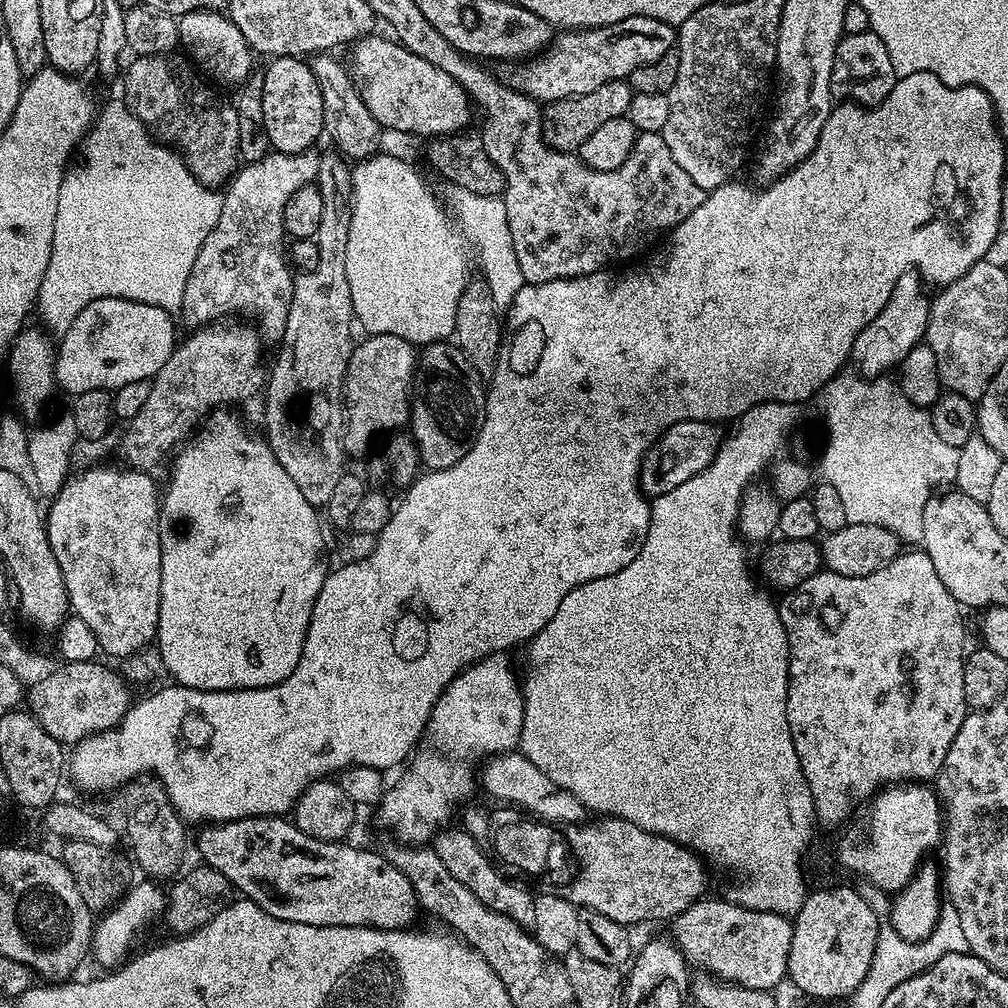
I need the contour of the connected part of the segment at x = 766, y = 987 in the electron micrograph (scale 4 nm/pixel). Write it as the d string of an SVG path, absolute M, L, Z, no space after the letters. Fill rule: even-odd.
M701 898L689 906L684 913L671 921L671 939L684 955L689 965L697 964L709 977L726 984L737 984L763 992L773 990L788 974L790 942L792 941L792 920L773 912L751 912L731 899L708 900Z

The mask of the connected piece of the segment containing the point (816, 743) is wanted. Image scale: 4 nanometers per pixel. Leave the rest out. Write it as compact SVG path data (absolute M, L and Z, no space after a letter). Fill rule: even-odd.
M923 550L901 551L894 562L862 578L846 578L842 574L821 570L815 576L806 578L802 586L785 591L781 596L784 597L778 600L778 611L788 635L786 714L790 734L794 738L794 750L798 750L798 762L810 786L815 819L819 823L821 820L828 828L836 828L847 822L852 804L860 804L864 799L867 801L875 797L885 786L893 782L928 782L939 776L950 742L954 742L970 709L963 690L966 647L964 648L964 620L960 617L962 605L954 599L950 590L946 590L946 586L942 586L942 578L938 578L938 570L934 570L934 562L930 562L928 555Z

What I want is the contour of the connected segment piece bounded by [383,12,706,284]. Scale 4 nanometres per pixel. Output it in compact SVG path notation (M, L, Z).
M390 12L390 16L392 16L392 21L390 22L390 18L386 18L383 23L389 29L394 30L395 39L400 41L406 50L418 54L418 58L426 58L426 62L430 62L430 66L434 66L438 70L450 74L450 78L454 78L454 82L461 84L464 91L474 101L475 107L478 109L478 120L480 116L480 129L478 129L480 141L486 150L486 154L491 158L492 164L504 176L504 195L502 199L506 206L506 218L510 226L510 238L514 242L514 254L518 258L518 270L522 270L522 278L525 284L541 284L542 282L550 282L551 280L573 280L575 276L585 276L591 272L607 269L609 266L612 266L615 260L628 260L631 256L638 255L659 232L665 231L664 233L667 233L669 230L678 227L683 220L690 218L690 214L694 214L694 210L698 210L698 206L702 206L706 189L698 186L698 182L694 182L694 178L690 178L690 174L686 174L686 170L682 170L682 166L678 166L678 162L674 162L674 154L670 154L670 146L666 146L661 133L639 133L636 138L634 150L630 150L630 158L626 158L626 162L622 162L622 166L618 166L618 170L606 170L603 172L602 170L588 168L580 161L579 155L571 152L557 152L555 148L552 148L544 141L542 118L540 117L542 108L531 96L527 96L525 92L518 91L517 88L511 88L510 85L504 83L499 75L491 76L484 69L487 67L483 63L465 56L454 46L446 46L446 42L440 42L440 44L436 44L436 42L416 42L416 32L412 34L406 26L400 26L400 16L398 14L392 14Z

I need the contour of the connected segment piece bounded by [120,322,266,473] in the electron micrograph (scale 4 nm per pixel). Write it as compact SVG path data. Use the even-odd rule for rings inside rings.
M213 322L193 332L196 333L189 340L179 341L170 358L166 358L166 366L162 366L162 370L158 370L158 374L152 377L152 389L150 398L146 398L146 406L142 406L142 410L138 410L136 417L125 427L128 429L120 440L120 452L124 455L123 463L133 470L151 473L176 427L188 428L199 416L207 417L213 410L221 406L232 406L228 404L244 400L265 387L266 368L260 365L262 340L255 331L252 333L244 328L235 328L232 322Z

